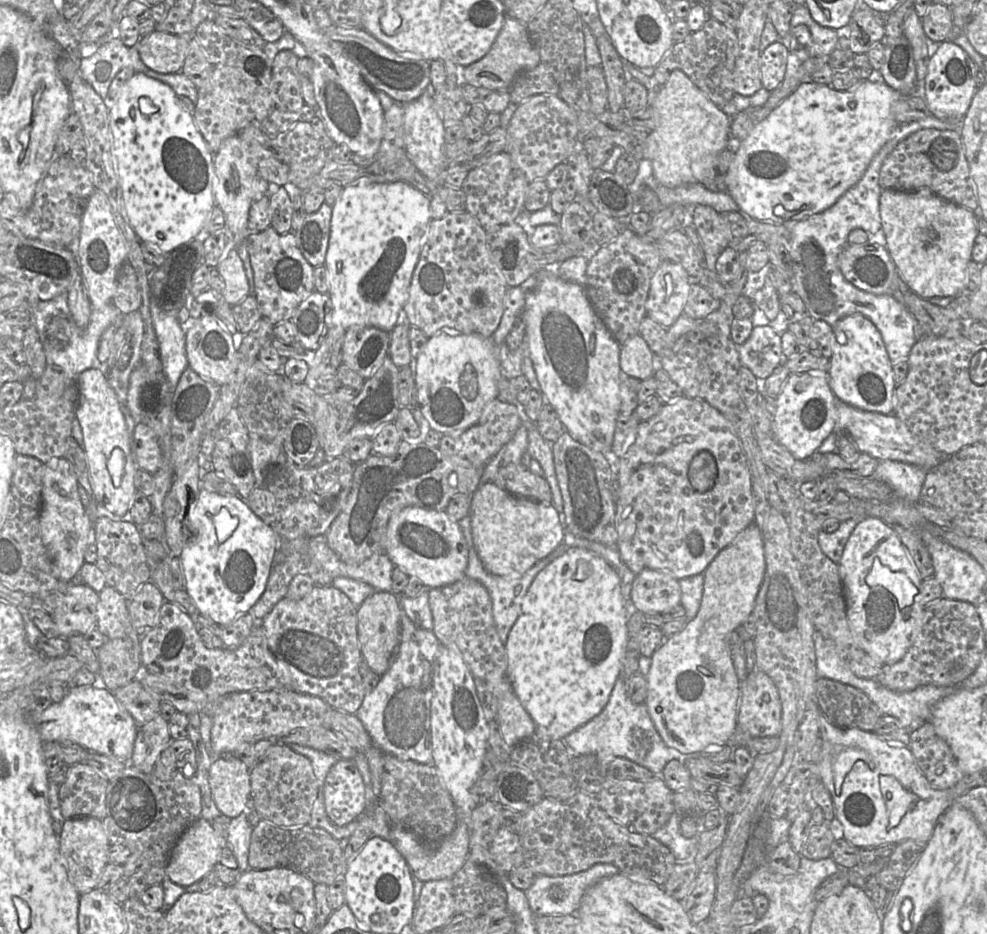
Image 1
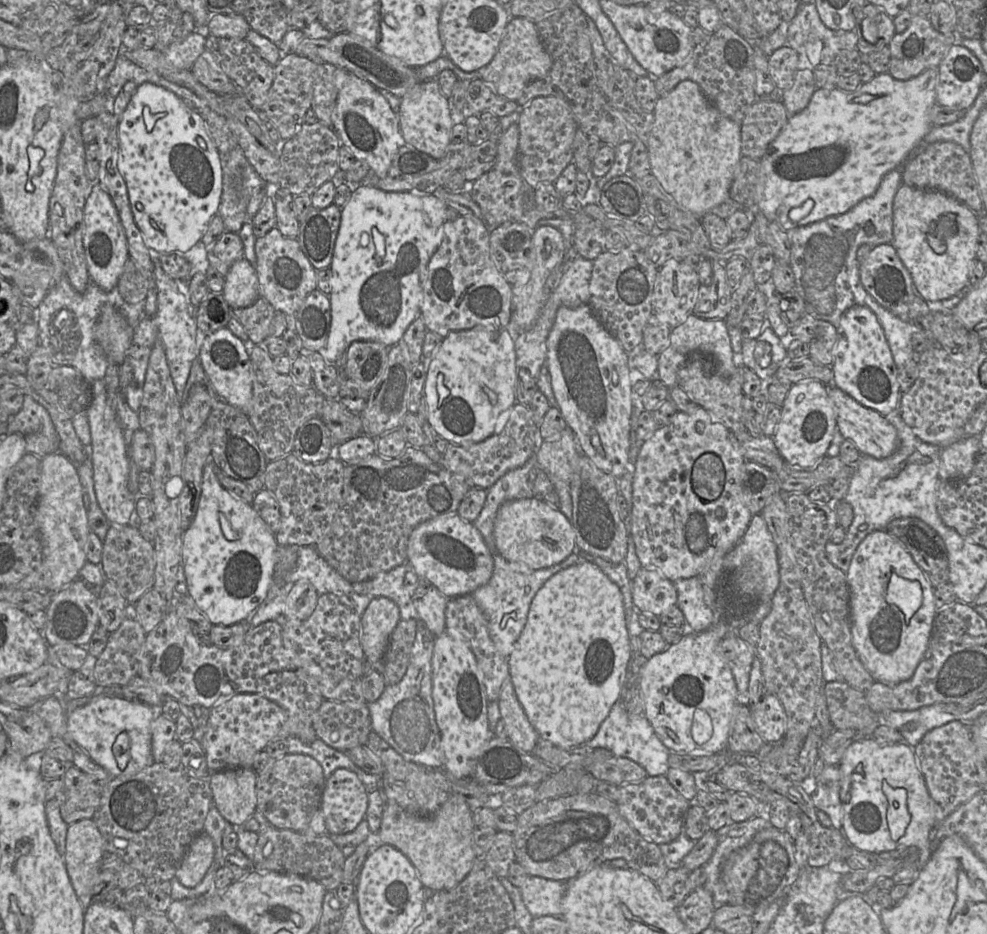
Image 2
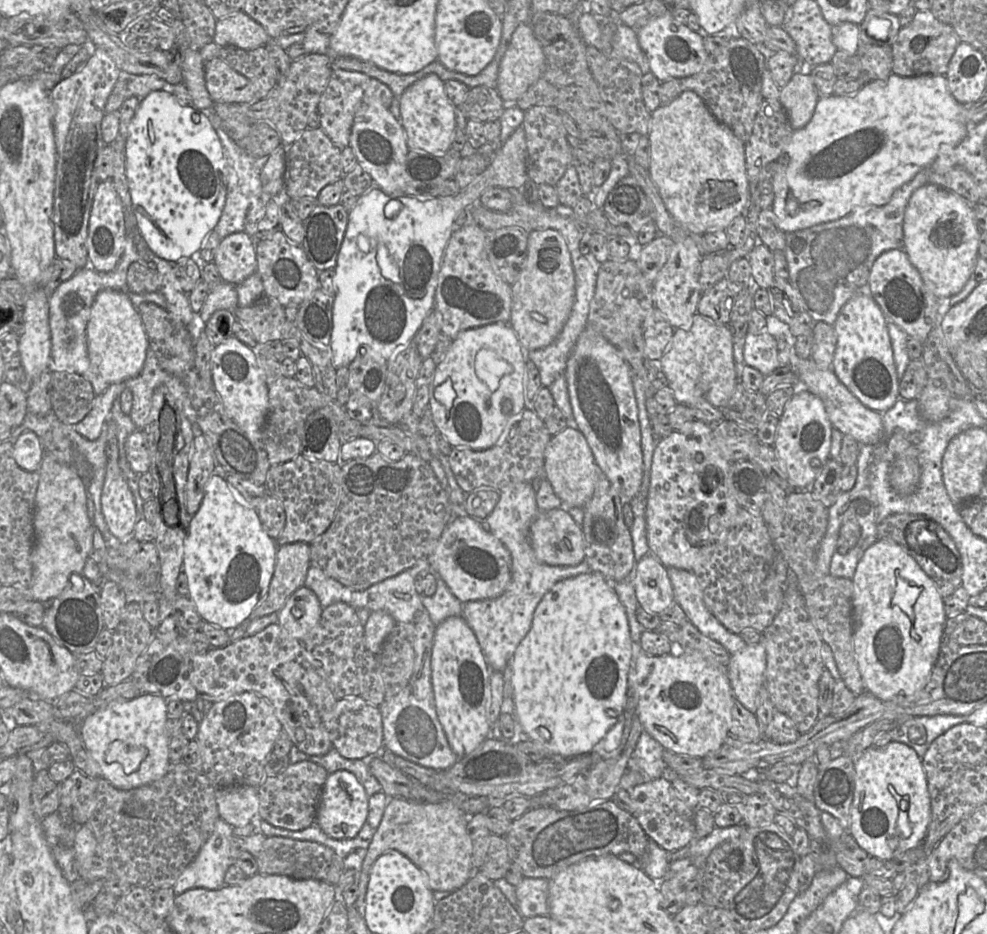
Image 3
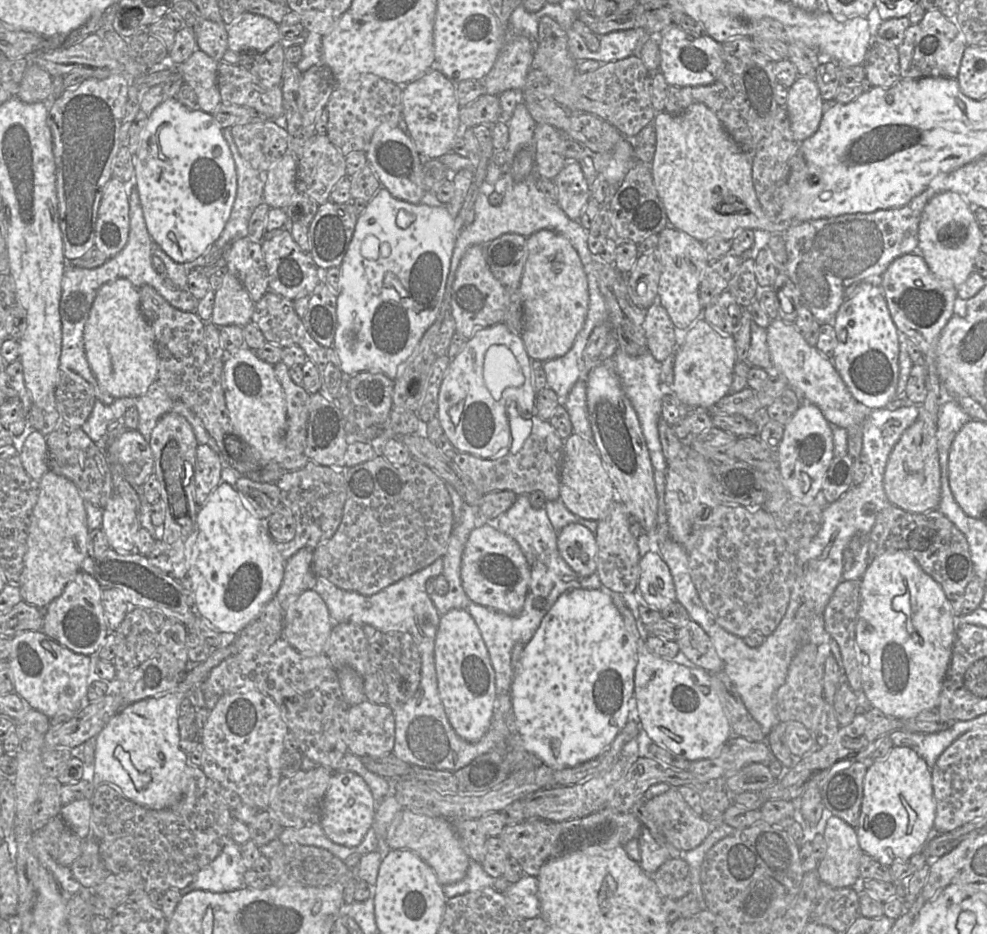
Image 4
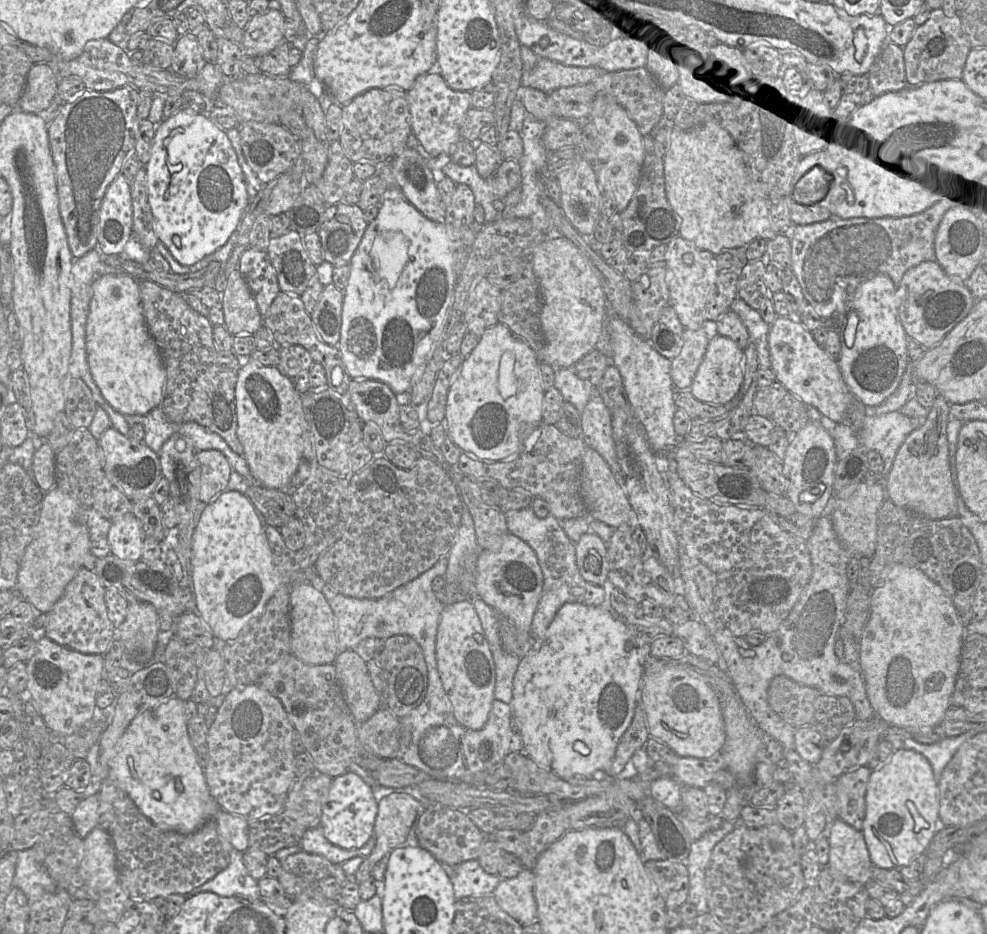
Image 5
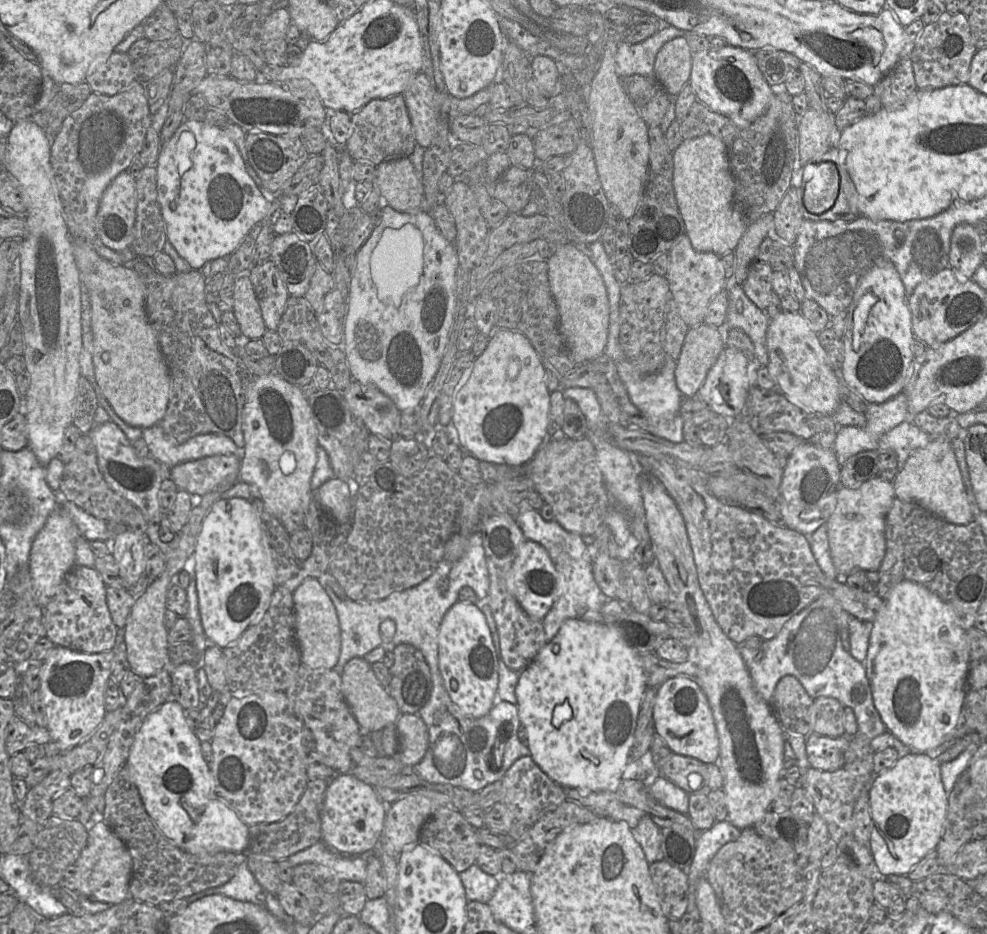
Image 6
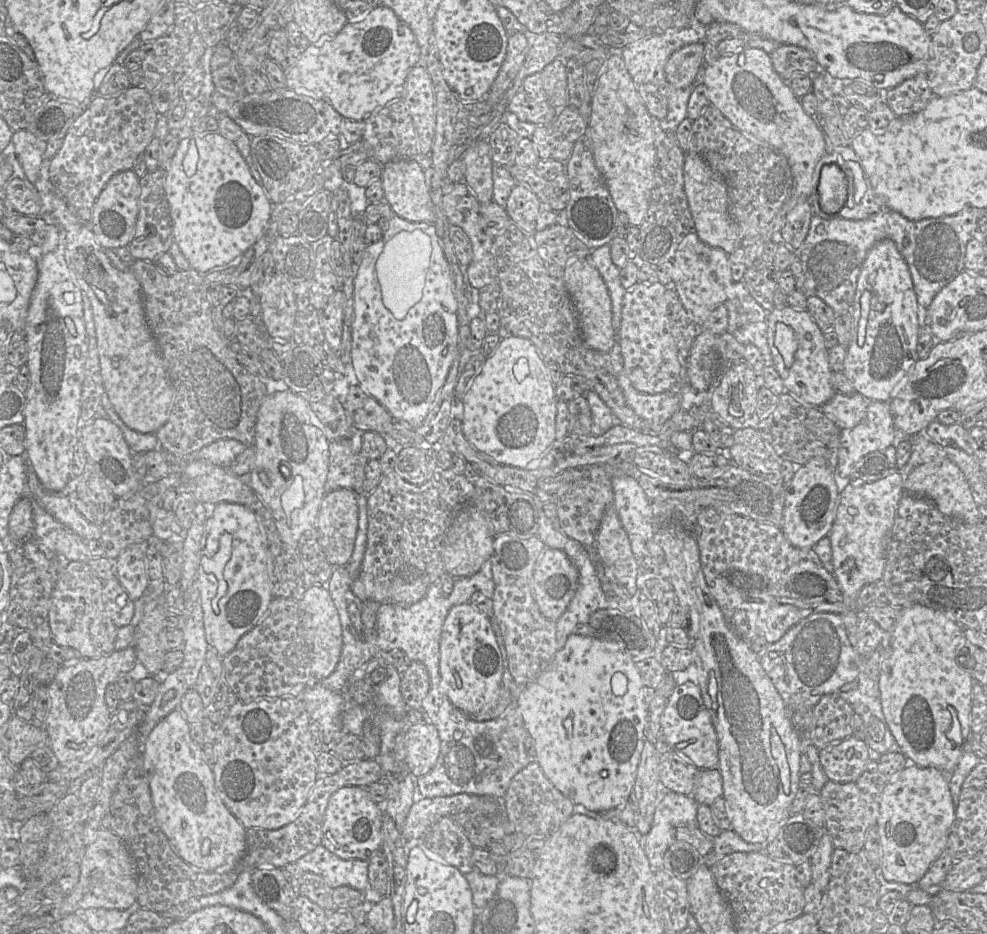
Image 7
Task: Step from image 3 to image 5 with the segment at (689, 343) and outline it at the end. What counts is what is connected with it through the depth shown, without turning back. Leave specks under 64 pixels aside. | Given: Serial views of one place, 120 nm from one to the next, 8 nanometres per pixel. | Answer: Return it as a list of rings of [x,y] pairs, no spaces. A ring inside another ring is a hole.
[[[715,335],[710,339],[705,355],[690,387],[692,395],[705,403],[727,405],[736,398],[743,382],[743,350],[728,337]]]

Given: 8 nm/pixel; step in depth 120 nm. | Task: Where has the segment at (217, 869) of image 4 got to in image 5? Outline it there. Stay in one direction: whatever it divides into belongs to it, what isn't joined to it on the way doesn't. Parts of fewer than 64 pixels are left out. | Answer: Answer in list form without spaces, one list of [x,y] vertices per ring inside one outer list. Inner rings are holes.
[[[234,848],[229,865],[214,878],[193,889],[187,898],[198,893],[209,891],[220,896],[241,896],[248,899],[259,899],[258,881],[247,870],[243,852]]]

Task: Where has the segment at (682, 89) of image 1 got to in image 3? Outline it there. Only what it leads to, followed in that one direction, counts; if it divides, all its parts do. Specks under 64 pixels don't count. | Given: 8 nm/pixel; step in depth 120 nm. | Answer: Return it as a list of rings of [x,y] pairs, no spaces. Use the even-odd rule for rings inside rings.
[[[684,91],[668,105],[652,112],[648,134],[651,147],[649,172],[673,219],[692,233],[725,229],[738,215],[745,214],[750,187],[746,171],[745,143],[719,122],[694,91]]]

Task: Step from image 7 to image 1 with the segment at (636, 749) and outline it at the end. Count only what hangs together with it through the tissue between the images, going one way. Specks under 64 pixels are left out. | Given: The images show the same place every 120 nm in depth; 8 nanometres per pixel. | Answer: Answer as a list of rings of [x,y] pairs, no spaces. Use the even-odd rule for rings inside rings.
[[[578,547],[569,548],[535,576],[522,600],[521,613],[504,644],[507,655],[507,675],[513,692],[537,728],[556,740],[563,740],[568,734],[599,715],[607,705],[616,680],[622,674],[622,663],[627,643],[627,619],[623,606],[621,581],[618,576],[617,570],[596,553]]]

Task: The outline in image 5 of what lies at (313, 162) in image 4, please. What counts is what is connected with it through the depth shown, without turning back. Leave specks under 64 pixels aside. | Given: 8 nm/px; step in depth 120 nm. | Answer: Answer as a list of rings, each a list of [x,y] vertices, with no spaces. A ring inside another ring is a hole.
[[[331,141],[328,162],[324,173],[315,187],[326,205],[342,201],[344,192],[354,179],[353,163],[346,156],[339,141]]]

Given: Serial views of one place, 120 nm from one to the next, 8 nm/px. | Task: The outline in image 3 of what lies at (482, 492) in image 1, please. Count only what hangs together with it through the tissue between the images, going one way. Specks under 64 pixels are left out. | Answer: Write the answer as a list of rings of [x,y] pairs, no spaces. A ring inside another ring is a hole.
[[[567,507],[539,512],[533,520],[529,539],[537,559],[550,566],[575,566],[585,560],[583,531],[567,512]]]

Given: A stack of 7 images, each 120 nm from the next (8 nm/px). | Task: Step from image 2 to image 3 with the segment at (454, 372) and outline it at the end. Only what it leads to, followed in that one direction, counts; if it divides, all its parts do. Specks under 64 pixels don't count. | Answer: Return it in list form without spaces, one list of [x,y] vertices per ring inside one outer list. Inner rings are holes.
[[[492,323],[460,332],[437,364],[429,392],[429,406],[438,432],[454,448],[485,450],[497,444],[508,418],[508,413],[522,415],[526,408],[524,386],[526,376],[526,352],[515,331],[507,323]],[[510,400],[511,412],[503,411],[503,403]]]

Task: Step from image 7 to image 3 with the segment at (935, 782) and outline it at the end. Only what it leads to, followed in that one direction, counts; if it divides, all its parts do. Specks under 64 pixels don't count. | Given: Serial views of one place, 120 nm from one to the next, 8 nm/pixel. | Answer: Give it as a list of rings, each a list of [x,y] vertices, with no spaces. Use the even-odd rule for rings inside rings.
[[[891,741],[883,748],[872,746],[855,759],[855,790],[850,815],[847,832],[870,857],[889,861],[923,842],[931,822],[931,798],[922,759],[913,748]]]

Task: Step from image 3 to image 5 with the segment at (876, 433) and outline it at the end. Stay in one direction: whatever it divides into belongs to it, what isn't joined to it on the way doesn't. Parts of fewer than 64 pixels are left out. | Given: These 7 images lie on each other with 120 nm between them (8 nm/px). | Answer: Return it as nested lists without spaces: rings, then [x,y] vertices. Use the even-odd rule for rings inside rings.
[[[777,316],[769,328],[768,346],[771,369],[776,380],[806,406],[815,407],[822,416],[834,422],[842,422],[854,396],[843,379],[838,362],[815,342],[812,332],[800,321]]]

